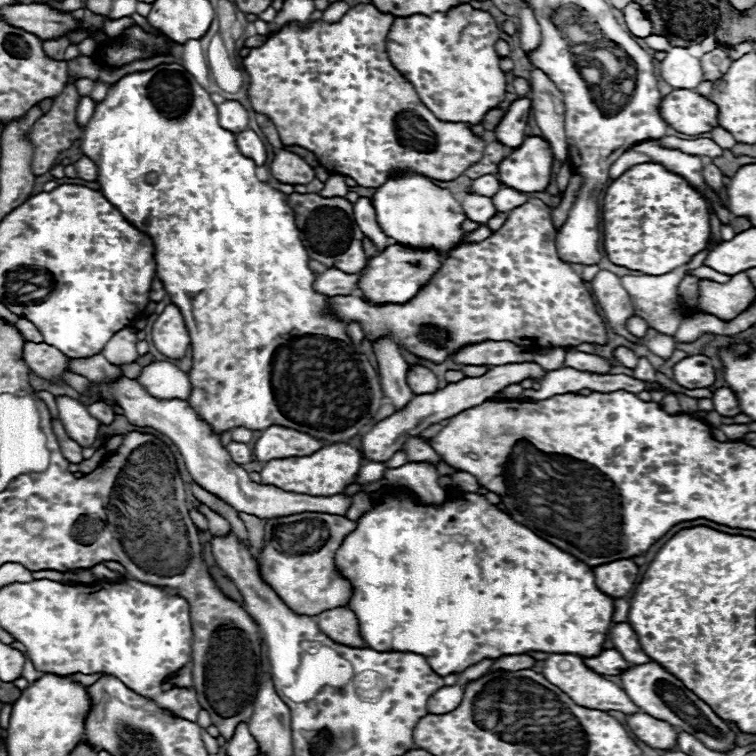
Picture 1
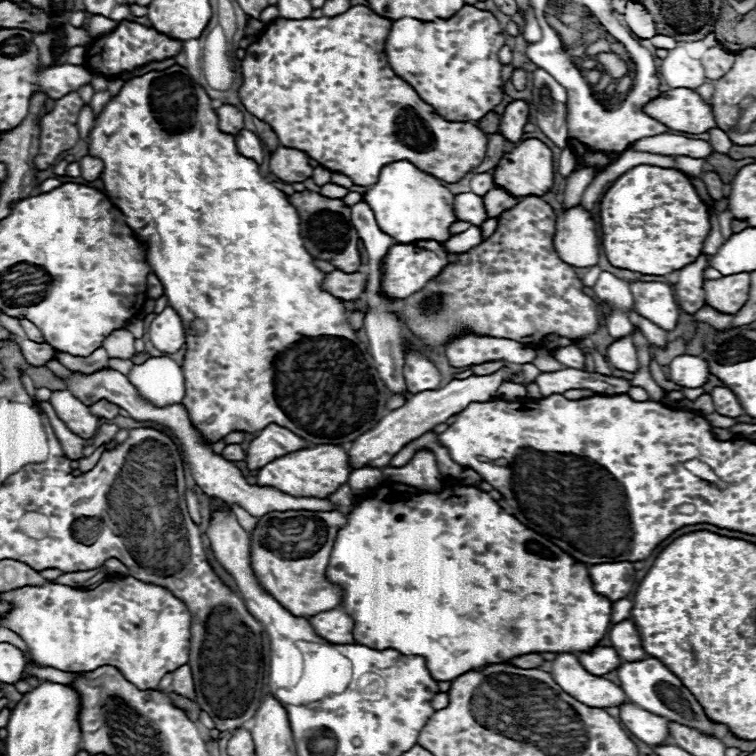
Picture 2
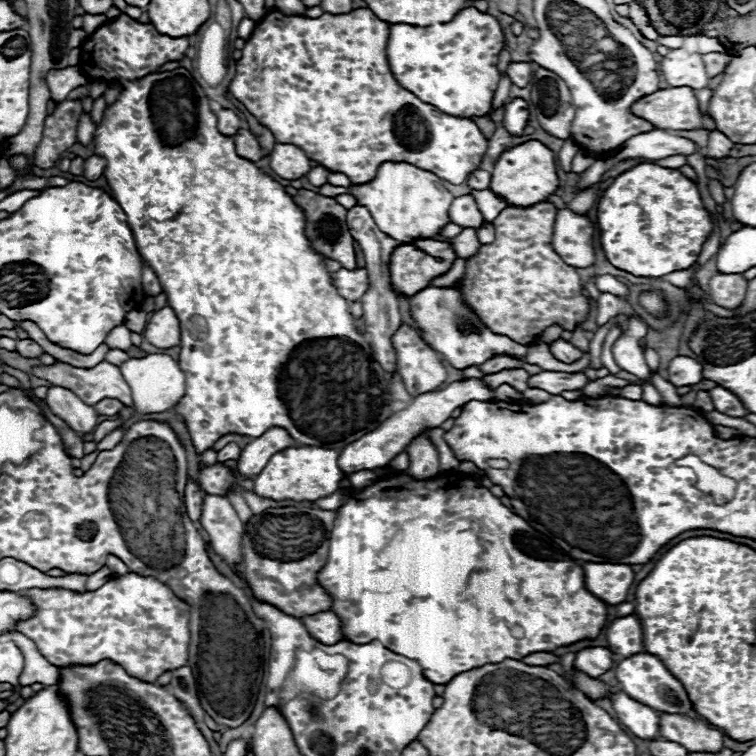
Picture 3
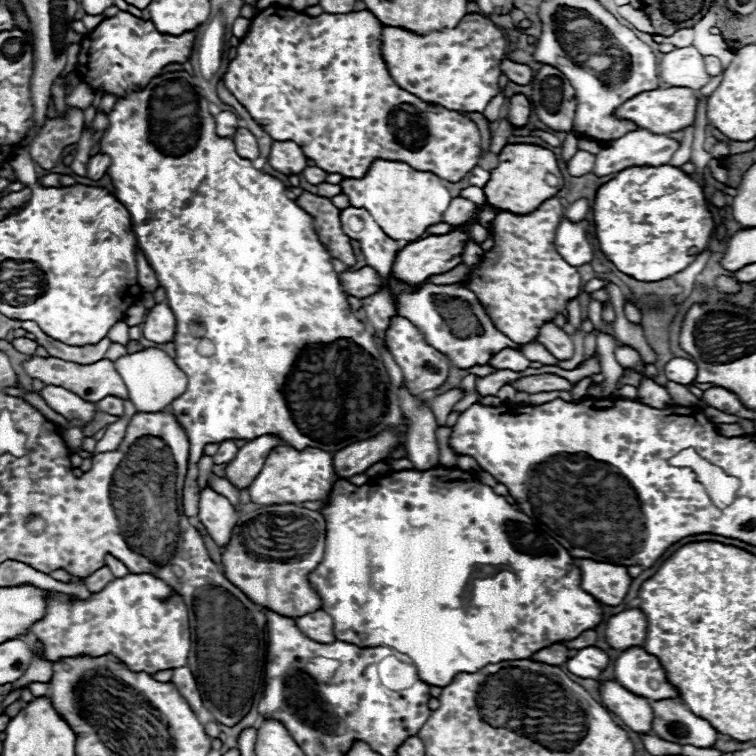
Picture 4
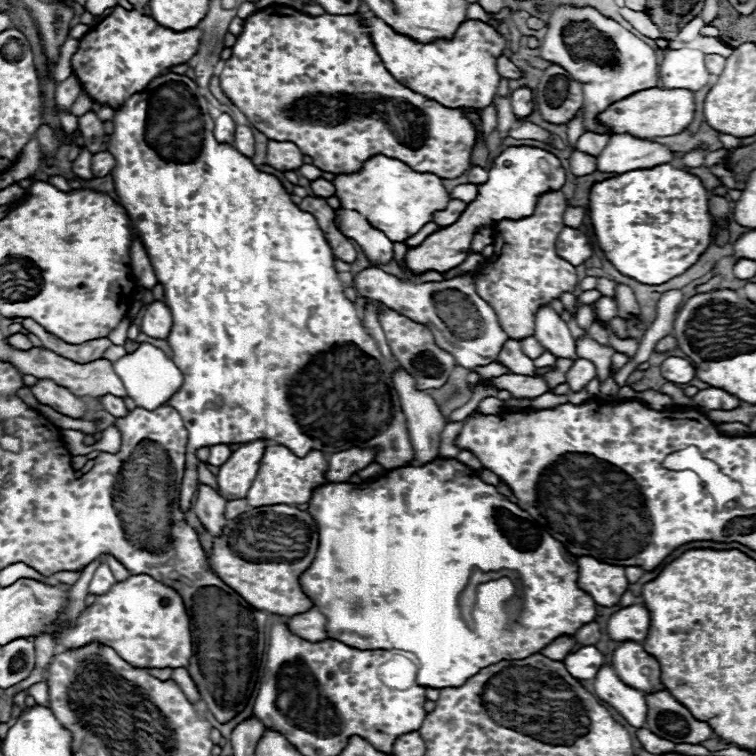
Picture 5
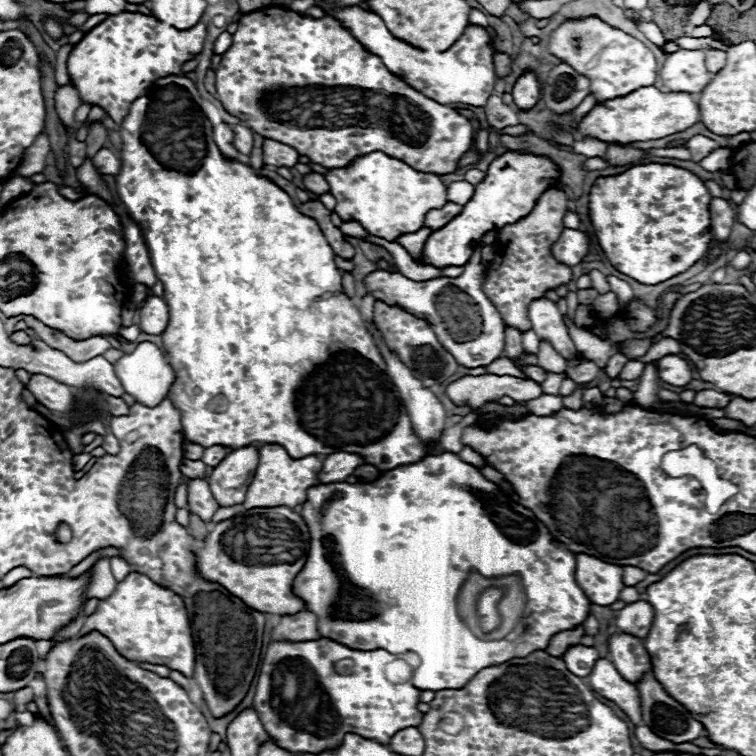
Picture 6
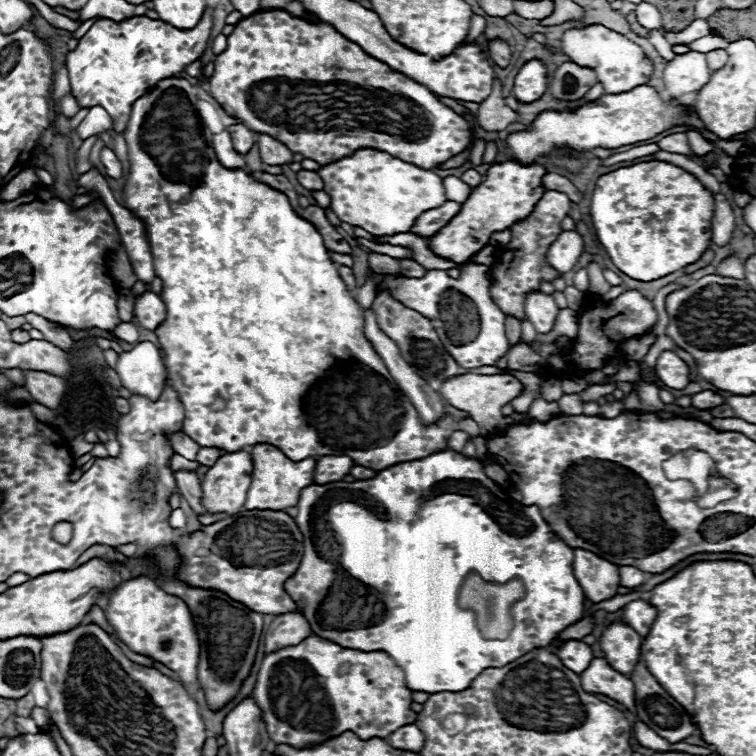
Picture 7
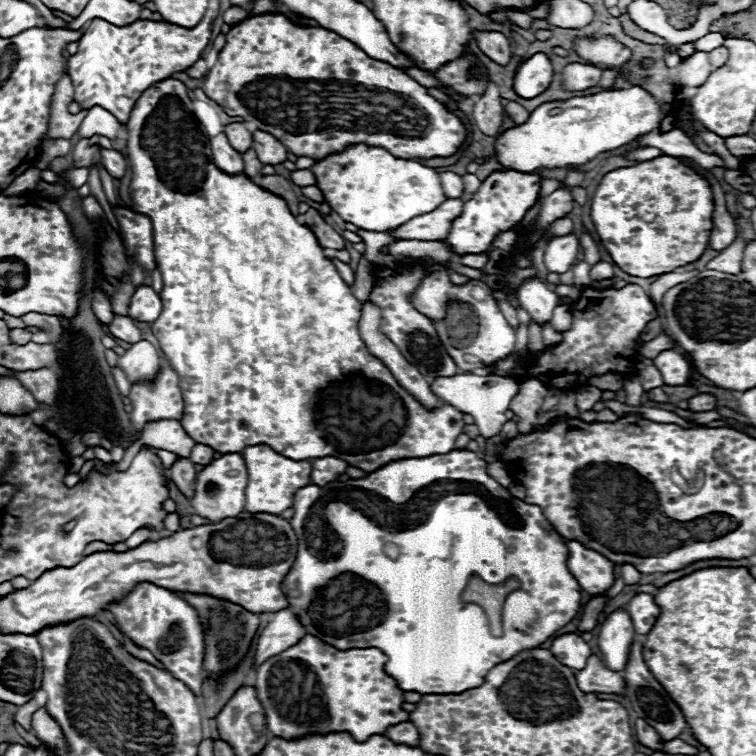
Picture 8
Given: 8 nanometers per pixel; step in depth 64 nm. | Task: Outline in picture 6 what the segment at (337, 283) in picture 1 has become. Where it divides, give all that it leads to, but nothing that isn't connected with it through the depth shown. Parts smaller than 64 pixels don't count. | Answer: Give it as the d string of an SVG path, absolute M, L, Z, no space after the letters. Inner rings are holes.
M496 232L484 235L480 244L474 249L470 260L464 264L464 272L458 278L438 276L422 282L414 282L404 278L402 274L376 270L366 276L366 290L372 292L376 300L384 300L388 304L398 304L404 310L424 318L432 324L440 344L456 358L456 362L464 368L488 366L502 356L505 344L505 323L496 310L496 306L482 292L482 284L486 280L486 266L481 262L482 246L491 245L496 240Z

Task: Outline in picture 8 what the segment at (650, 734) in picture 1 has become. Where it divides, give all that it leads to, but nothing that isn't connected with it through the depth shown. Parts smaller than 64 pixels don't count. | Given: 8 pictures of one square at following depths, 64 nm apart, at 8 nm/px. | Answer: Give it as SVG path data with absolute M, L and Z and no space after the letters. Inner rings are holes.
M592 654L582 670L574 672L576 684L584 692L612 692L618 694L624 690L624 678L620 672L612 672L604 666L604 662Z

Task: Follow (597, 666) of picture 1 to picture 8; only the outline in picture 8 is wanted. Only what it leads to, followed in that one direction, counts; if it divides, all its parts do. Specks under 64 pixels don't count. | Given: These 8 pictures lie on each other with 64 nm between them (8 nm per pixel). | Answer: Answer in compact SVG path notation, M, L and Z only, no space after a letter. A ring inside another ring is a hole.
M566 632L562 636L556 636L552 640L550 652L554 654L554 658L560 664L564 664L568 668L574 668L574 670L582 670L586 666L588 656L592 654L590 646L576 632Z

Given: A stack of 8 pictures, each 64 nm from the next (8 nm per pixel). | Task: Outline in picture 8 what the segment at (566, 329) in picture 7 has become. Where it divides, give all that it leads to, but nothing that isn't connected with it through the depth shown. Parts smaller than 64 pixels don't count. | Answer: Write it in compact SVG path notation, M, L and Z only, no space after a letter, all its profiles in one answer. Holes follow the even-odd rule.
M558 304L552 312L552 326L554 330L566 330L572 322L572 314L570 314L570 306L564 306L564 304Z

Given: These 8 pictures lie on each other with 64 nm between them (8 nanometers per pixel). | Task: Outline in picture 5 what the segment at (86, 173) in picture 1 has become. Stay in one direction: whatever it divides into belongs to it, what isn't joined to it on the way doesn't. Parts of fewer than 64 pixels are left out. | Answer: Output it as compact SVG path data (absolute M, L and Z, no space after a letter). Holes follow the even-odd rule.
M98 152L92 156L92 172L96 178L110 174L114 170L114 166L116 166L116 160L110 152Z

